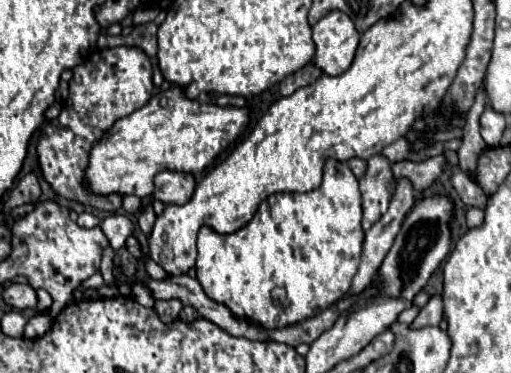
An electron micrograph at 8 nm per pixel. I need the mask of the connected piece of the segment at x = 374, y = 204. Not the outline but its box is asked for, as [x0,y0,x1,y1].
[359,154,393,230]

